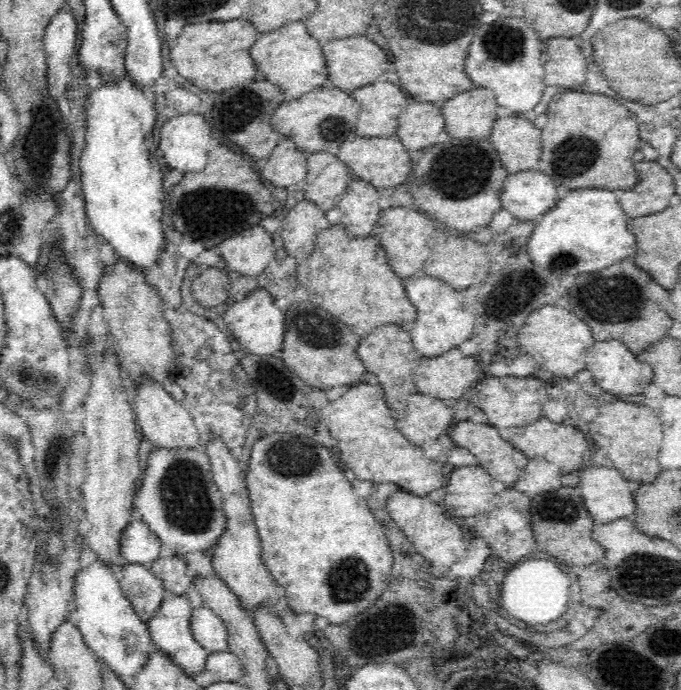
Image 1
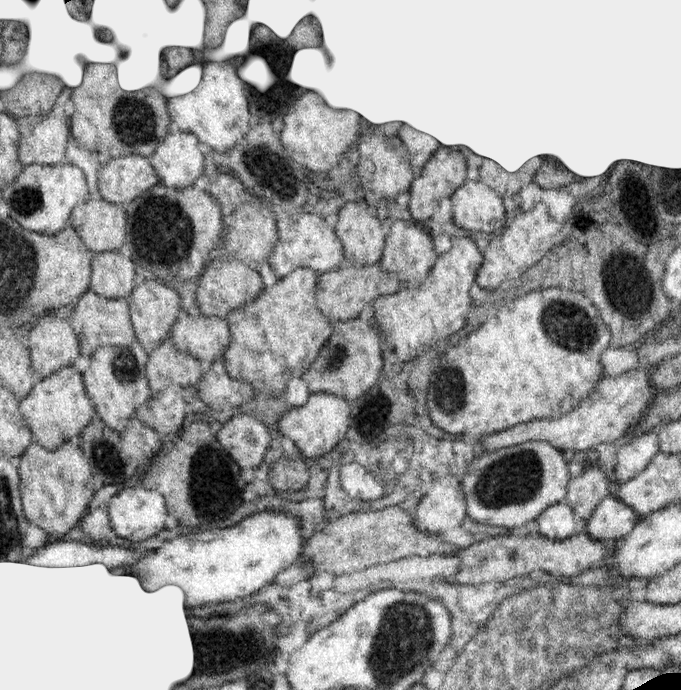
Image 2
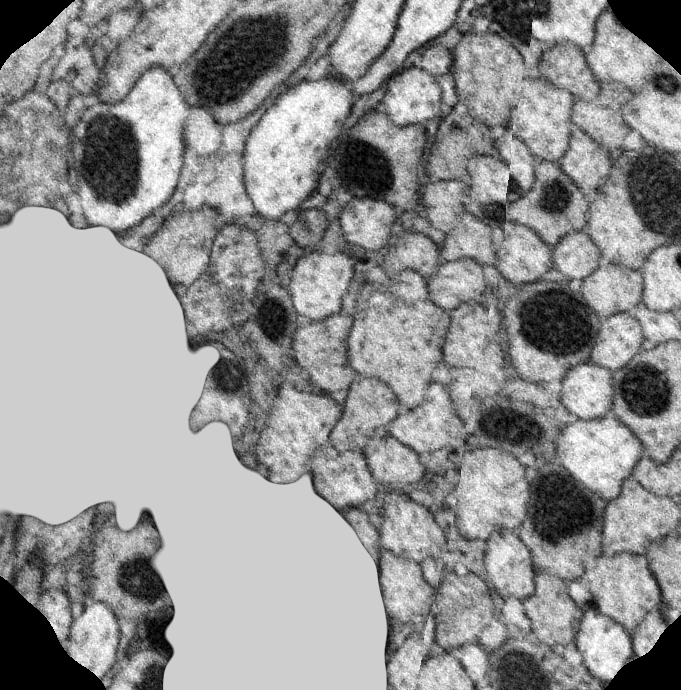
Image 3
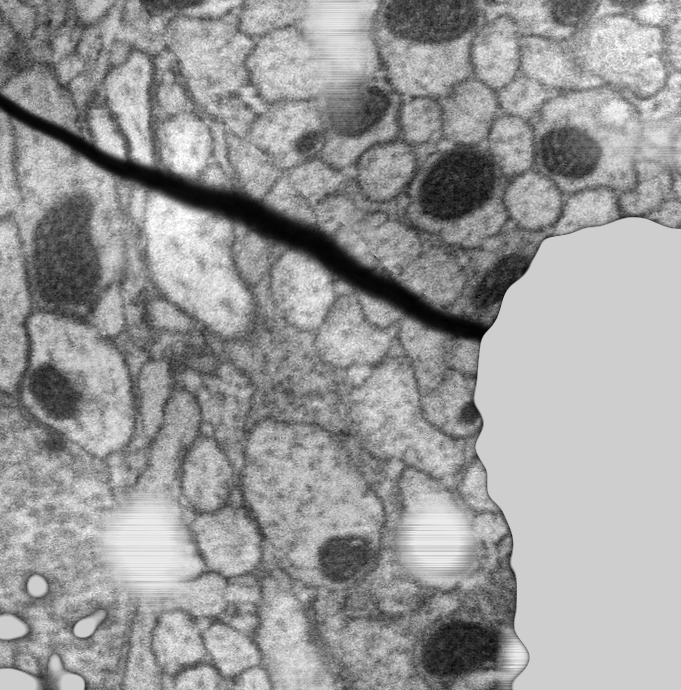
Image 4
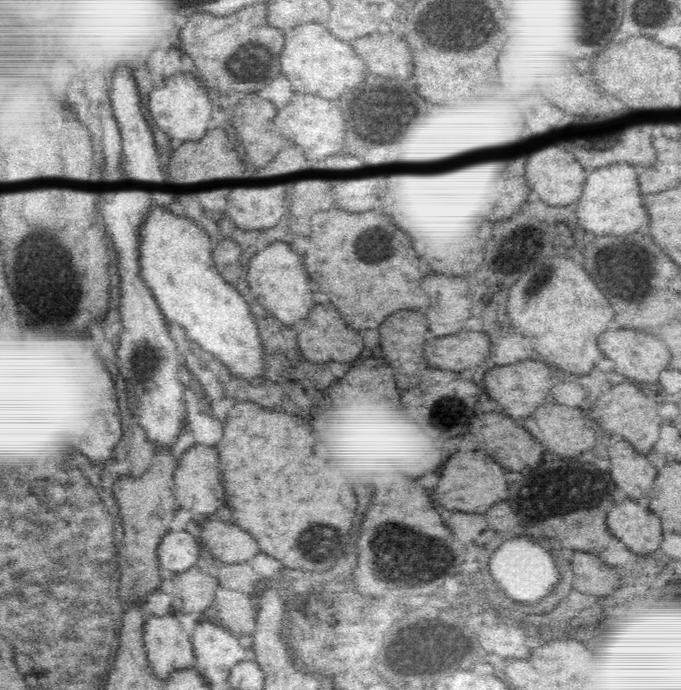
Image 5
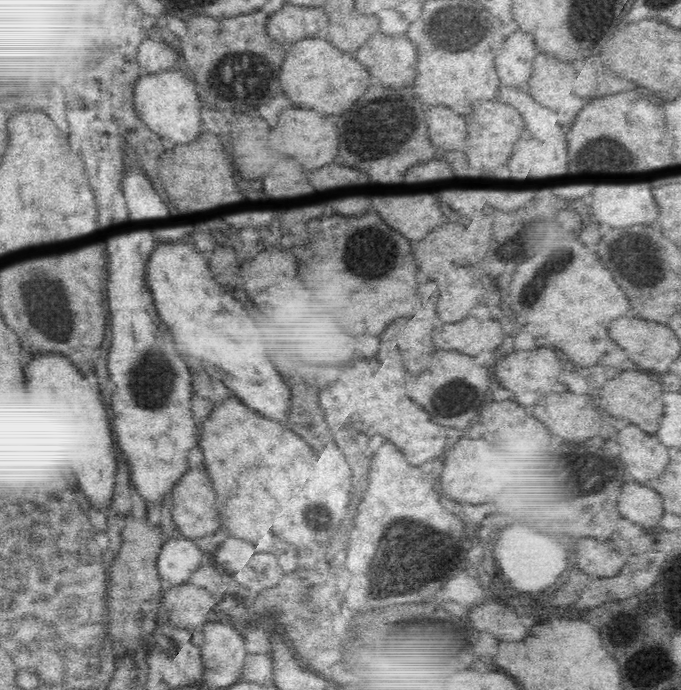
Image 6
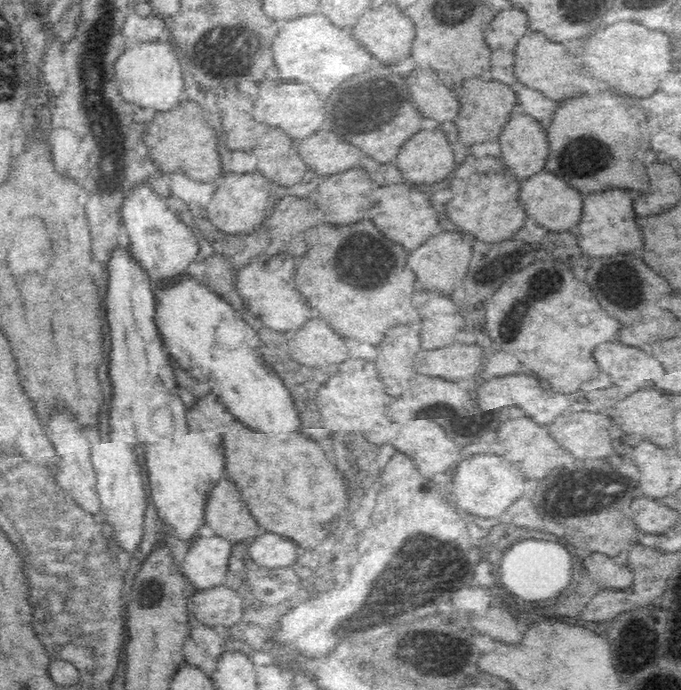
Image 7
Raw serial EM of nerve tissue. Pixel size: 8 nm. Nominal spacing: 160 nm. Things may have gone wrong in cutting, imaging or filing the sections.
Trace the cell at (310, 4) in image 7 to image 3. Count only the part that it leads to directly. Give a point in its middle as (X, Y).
(564, 64)

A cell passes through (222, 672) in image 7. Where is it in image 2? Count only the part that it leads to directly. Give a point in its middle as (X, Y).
(631, 460)

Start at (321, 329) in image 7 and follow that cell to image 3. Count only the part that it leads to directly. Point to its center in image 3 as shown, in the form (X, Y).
(321, 348)

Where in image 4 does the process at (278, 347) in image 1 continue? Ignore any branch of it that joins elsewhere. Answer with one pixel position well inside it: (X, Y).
(306, 287)

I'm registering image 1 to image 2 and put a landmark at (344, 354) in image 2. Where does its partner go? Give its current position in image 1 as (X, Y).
(331, 348)

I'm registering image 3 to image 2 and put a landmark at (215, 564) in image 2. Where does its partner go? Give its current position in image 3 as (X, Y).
(311, 109)

